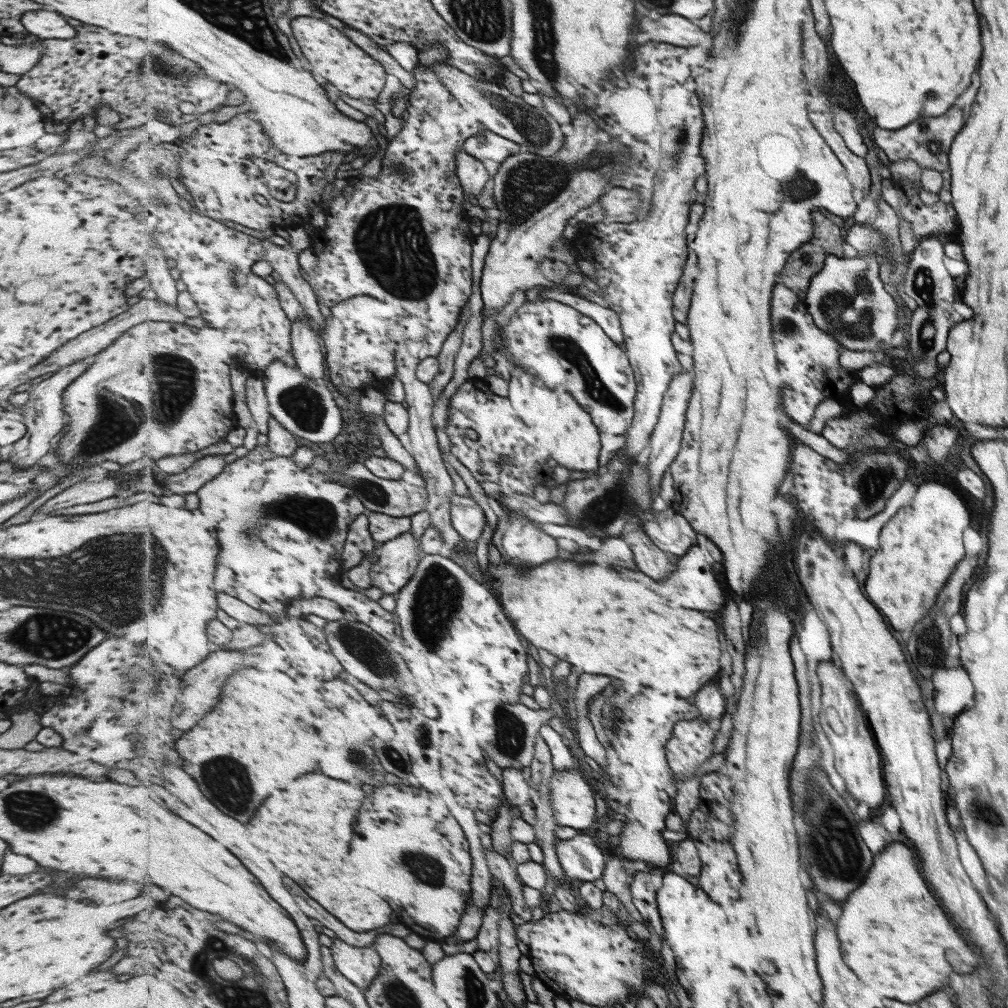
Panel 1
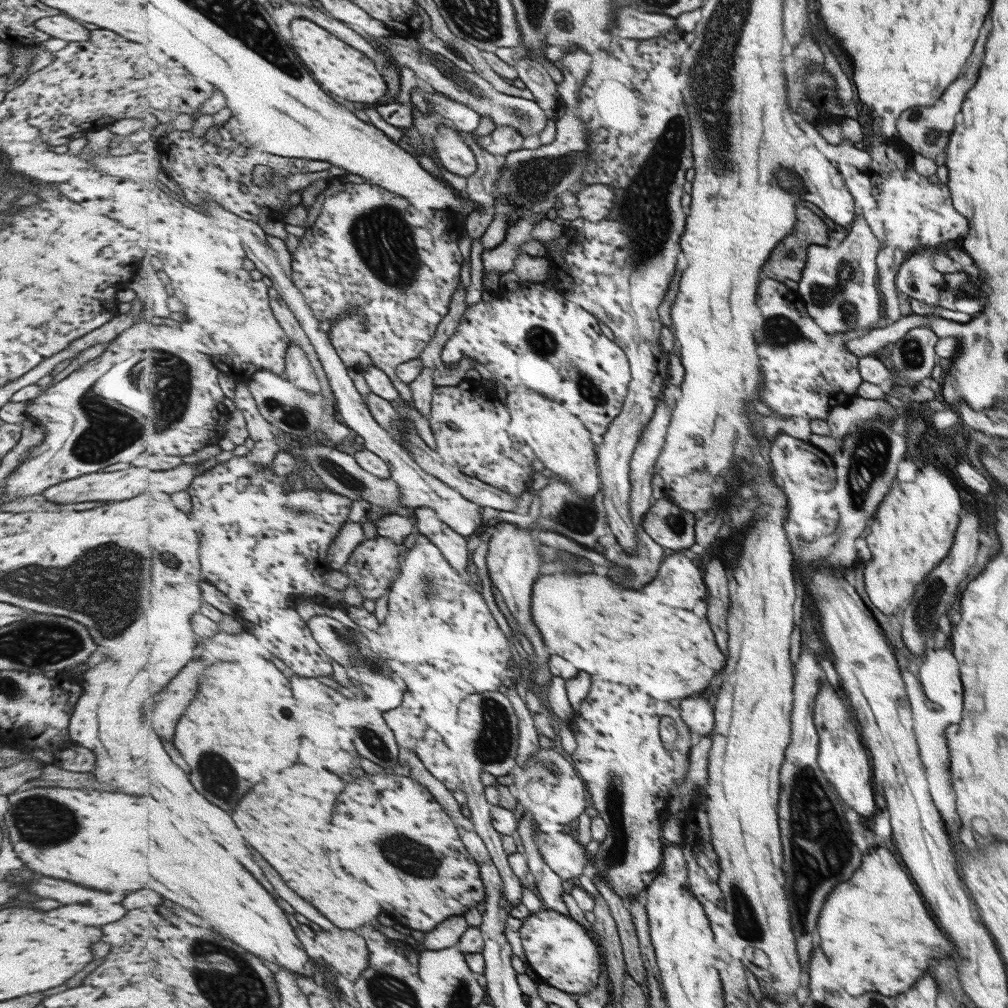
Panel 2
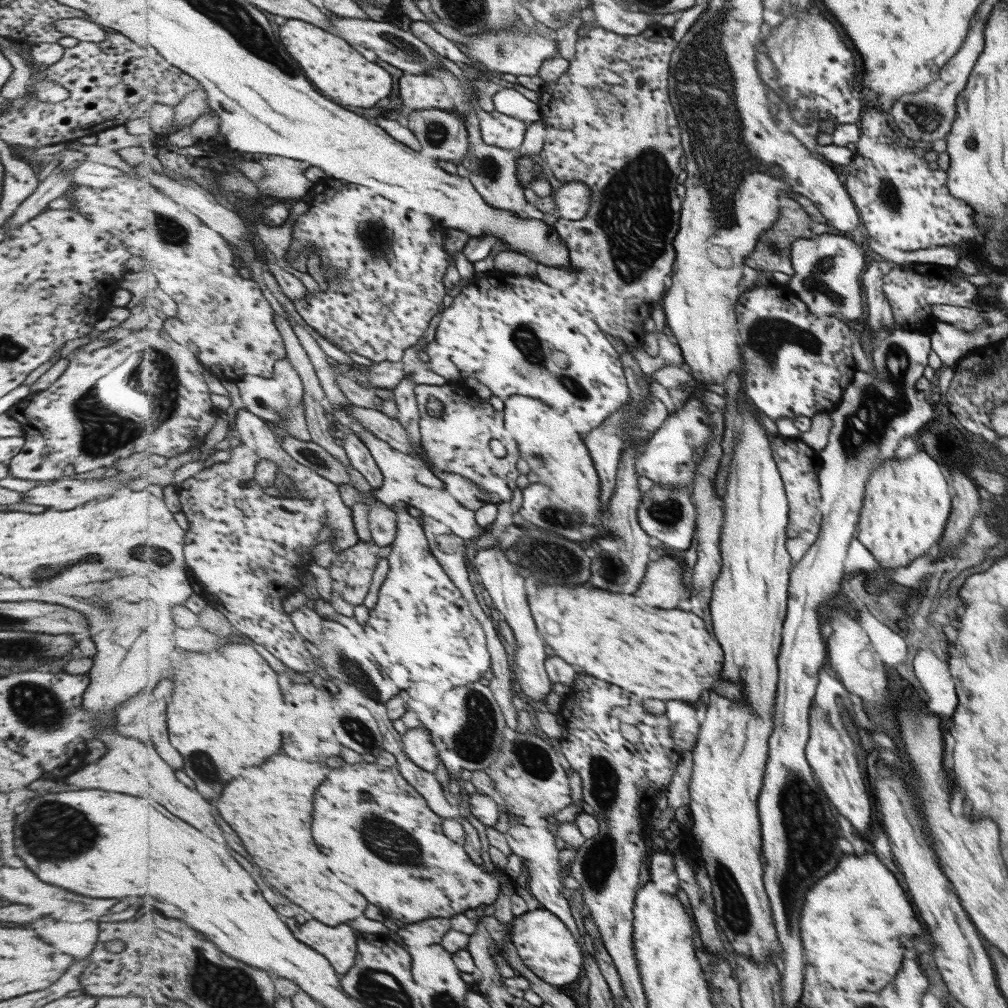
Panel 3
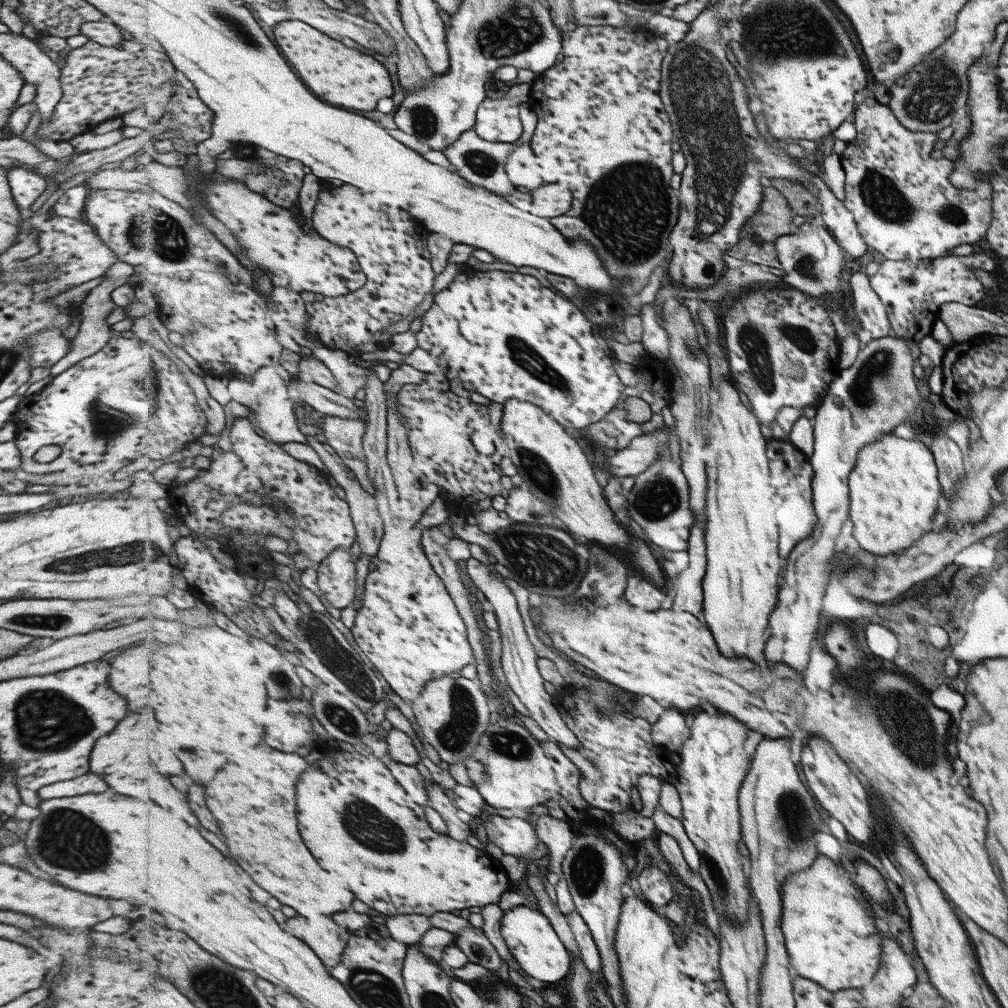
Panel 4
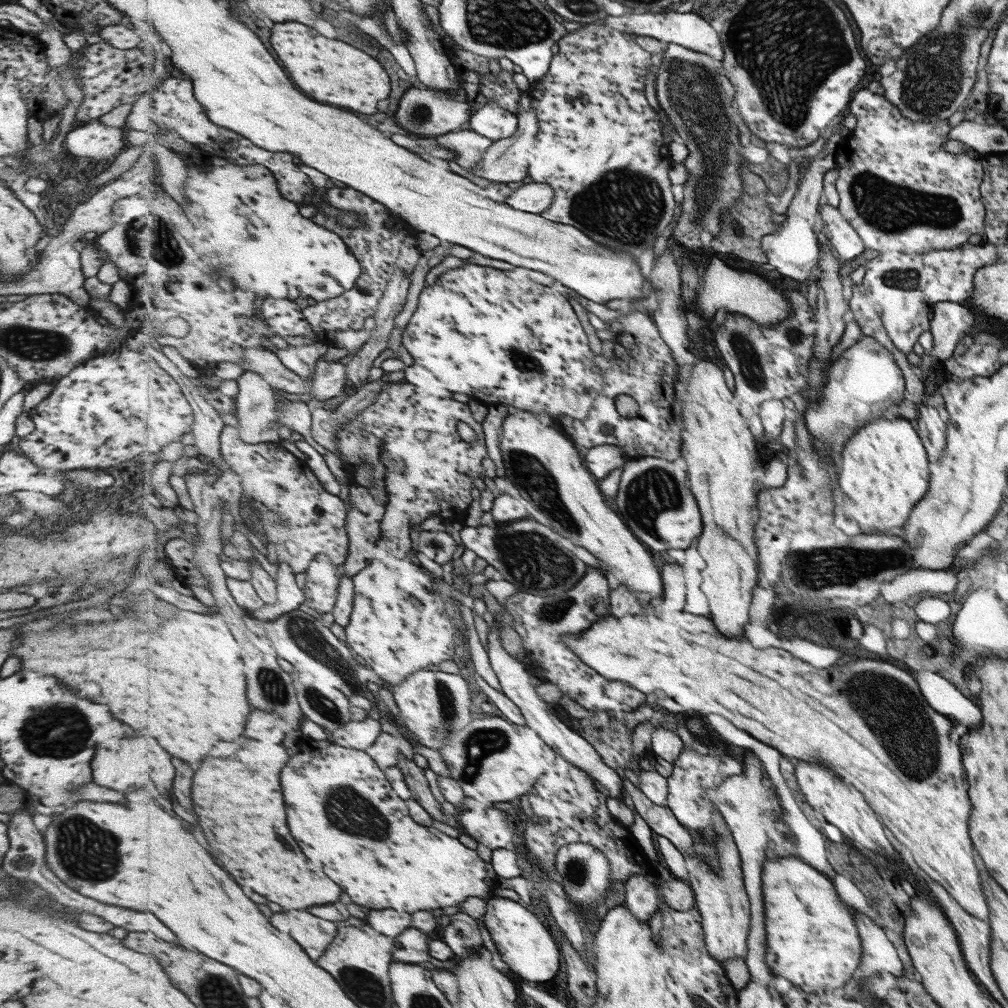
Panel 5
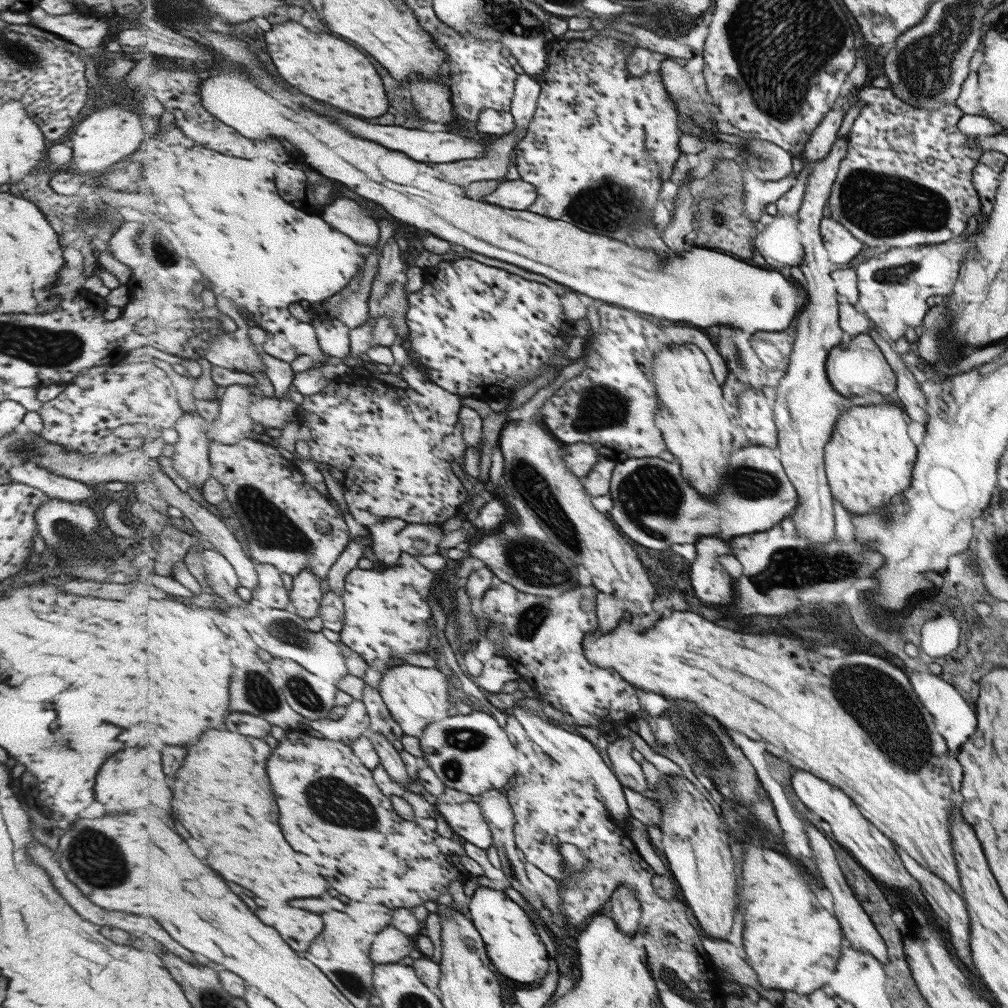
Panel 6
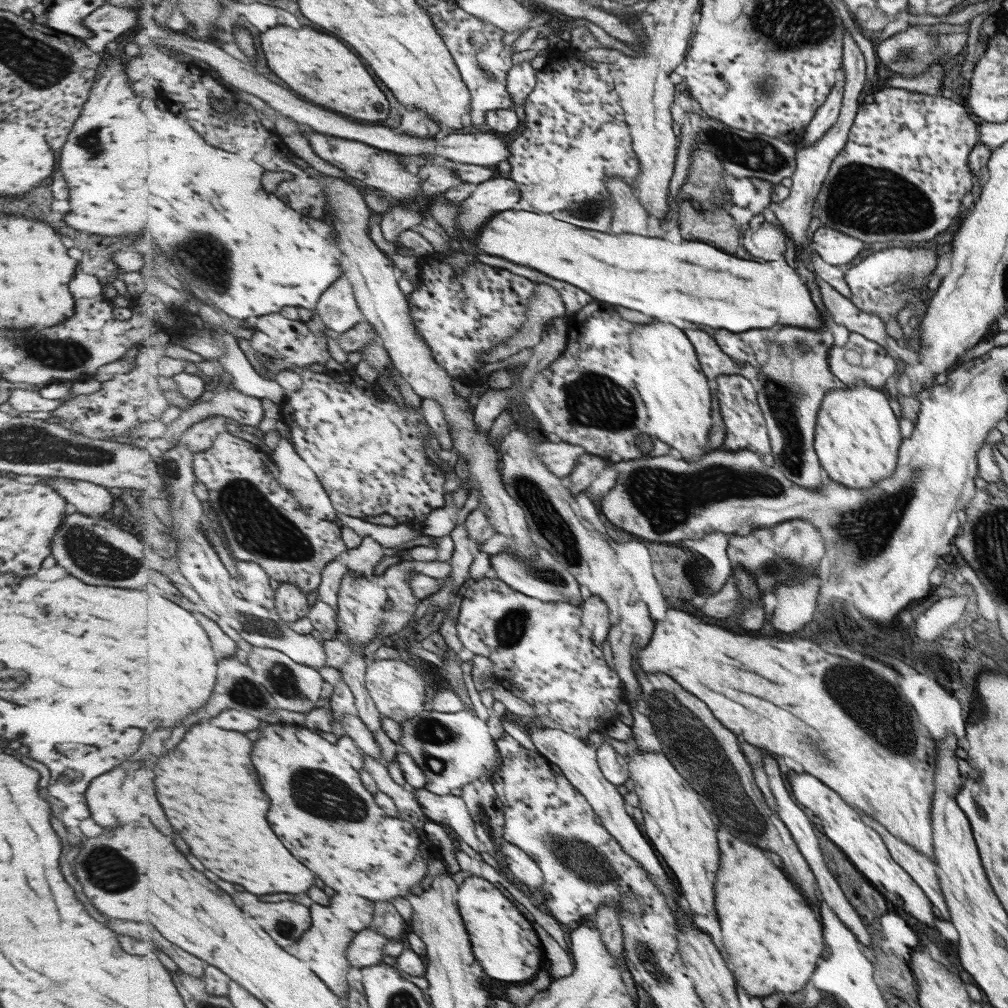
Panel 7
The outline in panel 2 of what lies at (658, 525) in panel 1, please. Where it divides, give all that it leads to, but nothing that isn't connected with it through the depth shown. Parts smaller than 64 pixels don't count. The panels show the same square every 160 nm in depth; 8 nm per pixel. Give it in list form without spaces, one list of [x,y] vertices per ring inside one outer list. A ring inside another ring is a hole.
[[[668,497],[656,501],[646,514],[643,528],[665,548],[680,552],[695,544],[695,524],[699,516],[683,510]]]

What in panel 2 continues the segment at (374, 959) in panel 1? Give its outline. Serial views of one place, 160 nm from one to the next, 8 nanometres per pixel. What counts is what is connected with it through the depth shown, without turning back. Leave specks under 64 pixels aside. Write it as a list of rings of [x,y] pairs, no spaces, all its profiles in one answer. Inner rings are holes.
[[[321,929],[315,937],[307,936],[303,930],[297,931],[308,955],[316,960],[322,958],[350,981],[357,980],[368,969],[370,952],[365,942],[353,930],[327,932]]]

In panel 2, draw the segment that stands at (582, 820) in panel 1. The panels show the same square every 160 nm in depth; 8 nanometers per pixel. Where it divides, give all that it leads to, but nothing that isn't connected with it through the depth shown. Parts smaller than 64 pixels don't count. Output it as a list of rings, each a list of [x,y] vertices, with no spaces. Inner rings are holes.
[[[542,748],[529,759],[527,767],[517,764],[512,772],[514,782],[508,787],[515,794],[520,804],[525,804],[537,818],[557,822],[557,824],[571,824],[577,820],[587,808],[585,796],[586,782],[563,753],[550,748]]]

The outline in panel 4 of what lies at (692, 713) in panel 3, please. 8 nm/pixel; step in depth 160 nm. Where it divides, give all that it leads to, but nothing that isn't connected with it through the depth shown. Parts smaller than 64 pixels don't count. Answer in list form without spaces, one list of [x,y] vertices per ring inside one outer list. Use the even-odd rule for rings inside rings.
[[[673,706],[661,716],[659,722],[652,725],[652,739],[672,750],[682,750],[684,741],[690,732],[691,729],[687,728],[685,714]]]

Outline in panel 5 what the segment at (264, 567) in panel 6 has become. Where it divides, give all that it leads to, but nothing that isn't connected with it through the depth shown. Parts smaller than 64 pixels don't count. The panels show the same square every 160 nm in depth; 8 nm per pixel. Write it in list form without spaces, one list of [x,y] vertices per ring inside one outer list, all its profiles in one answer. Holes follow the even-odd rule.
[[[289,563],[279,565],[277,571],[277,588],[278,602],[275,604],[267,603],[267,606],[261,610],[263,618],[261,621],[277,620],[279,616],[293,612],[293,610],[304,609],[306,606],[305,591],[299,588],[297,580],[295,580],[294,568]]]

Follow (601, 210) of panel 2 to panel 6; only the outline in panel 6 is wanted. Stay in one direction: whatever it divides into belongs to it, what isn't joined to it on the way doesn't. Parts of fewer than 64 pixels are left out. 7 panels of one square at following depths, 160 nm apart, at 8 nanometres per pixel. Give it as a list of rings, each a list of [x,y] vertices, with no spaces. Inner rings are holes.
[[[513,180],[511,182],[499,182],[499,188],[493,194],[487,195],[487,202],[499,204],[505,208],[515,208],[515,210],[529,210],[531,204],[538,200],[538,188],[525,182],[525,180]]]

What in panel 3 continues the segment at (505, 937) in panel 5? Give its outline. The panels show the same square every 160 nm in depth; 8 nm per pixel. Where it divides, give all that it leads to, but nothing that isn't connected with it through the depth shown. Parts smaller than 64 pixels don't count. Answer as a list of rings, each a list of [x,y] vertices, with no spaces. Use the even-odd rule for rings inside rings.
[[[535,909],[517,916],[511,924],[511,939],[523,962],[545,982],[556,987],[579,980],[584,966],[584,952],[572,930],[554,912]]]

